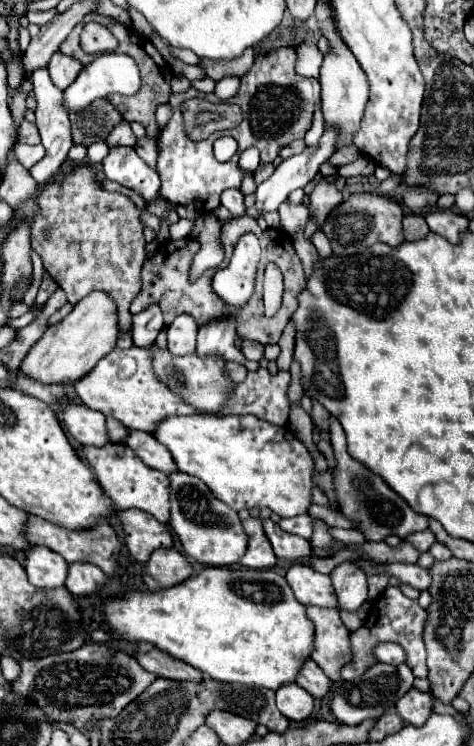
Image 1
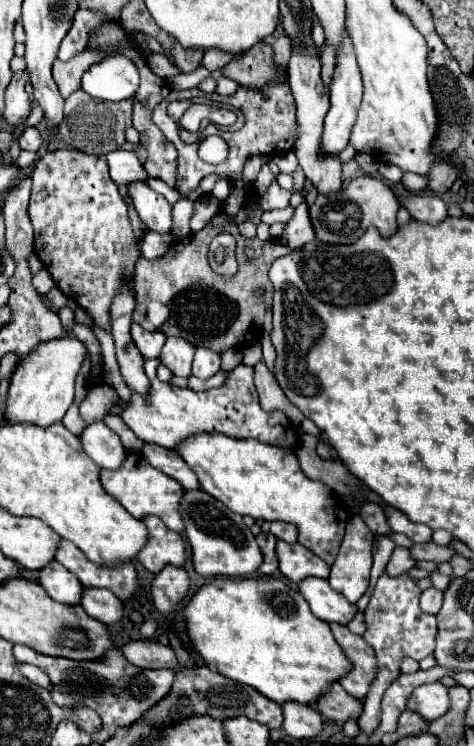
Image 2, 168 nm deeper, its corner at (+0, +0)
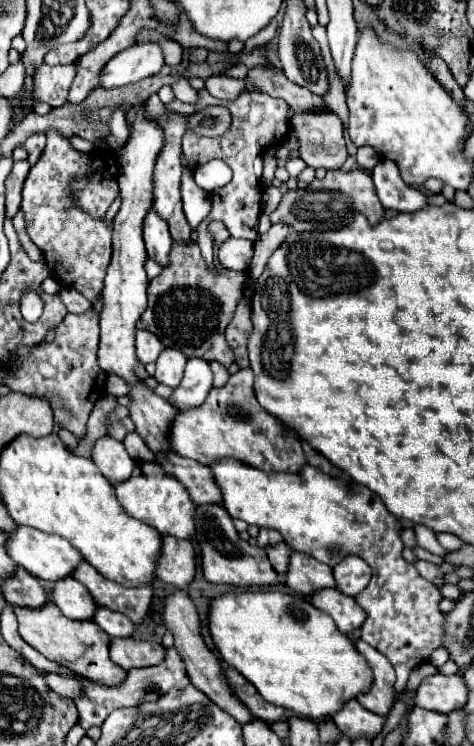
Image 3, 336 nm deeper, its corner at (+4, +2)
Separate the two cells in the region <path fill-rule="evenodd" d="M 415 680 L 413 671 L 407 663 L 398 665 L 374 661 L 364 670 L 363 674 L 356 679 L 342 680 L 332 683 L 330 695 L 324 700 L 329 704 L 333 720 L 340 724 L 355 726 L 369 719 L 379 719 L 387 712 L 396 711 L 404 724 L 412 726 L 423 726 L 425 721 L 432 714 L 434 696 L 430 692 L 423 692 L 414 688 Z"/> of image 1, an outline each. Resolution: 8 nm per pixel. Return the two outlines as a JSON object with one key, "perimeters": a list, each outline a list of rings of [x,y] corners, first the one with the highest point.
{"perimeters":[[[[374,661],[356,679],[339,679],[338,682],[332,683],[330,695],[326,697],[324,704],[329,704],[331,712],[335,714],[332,716],[333,720],[348,726],[359,725],[361,722],[379,719],[387,712],[394,711],[399,698],[414,687],[413,680],[413,671],[407,663],[393,665]]],[[[411,688],[396,703],[396,713],[404,724],[423,726],[432,714],[434,696],[430,692],[423,692],[417,688]]]]}

